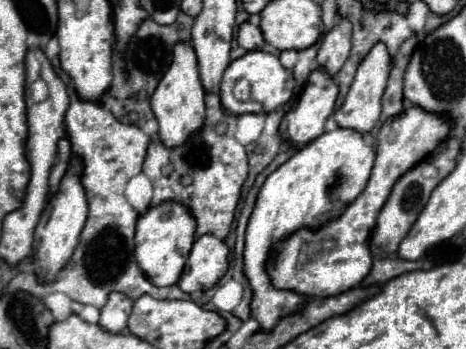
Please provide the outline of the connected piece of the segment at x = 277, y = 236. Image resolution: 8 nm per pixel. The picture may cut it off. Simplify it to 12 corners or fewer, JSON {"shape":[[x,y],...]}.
{"shape":[[322,133],[266,177],[244,275],[264,333],[306,295],[276,289],[274,243],[320,229],[366,187],[374,145]]}

